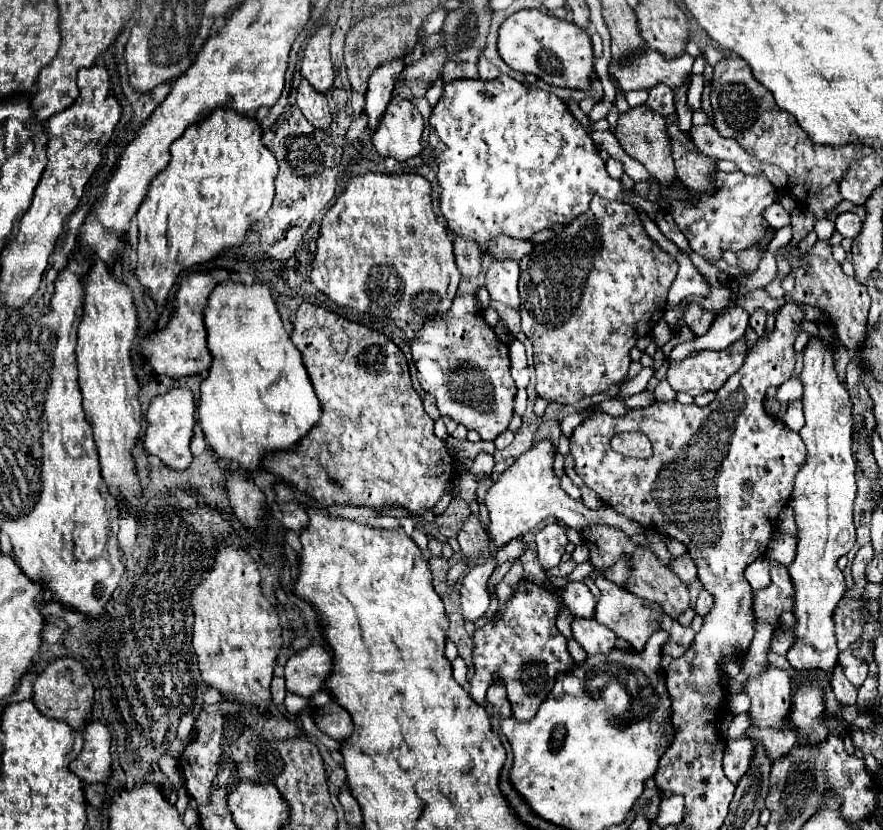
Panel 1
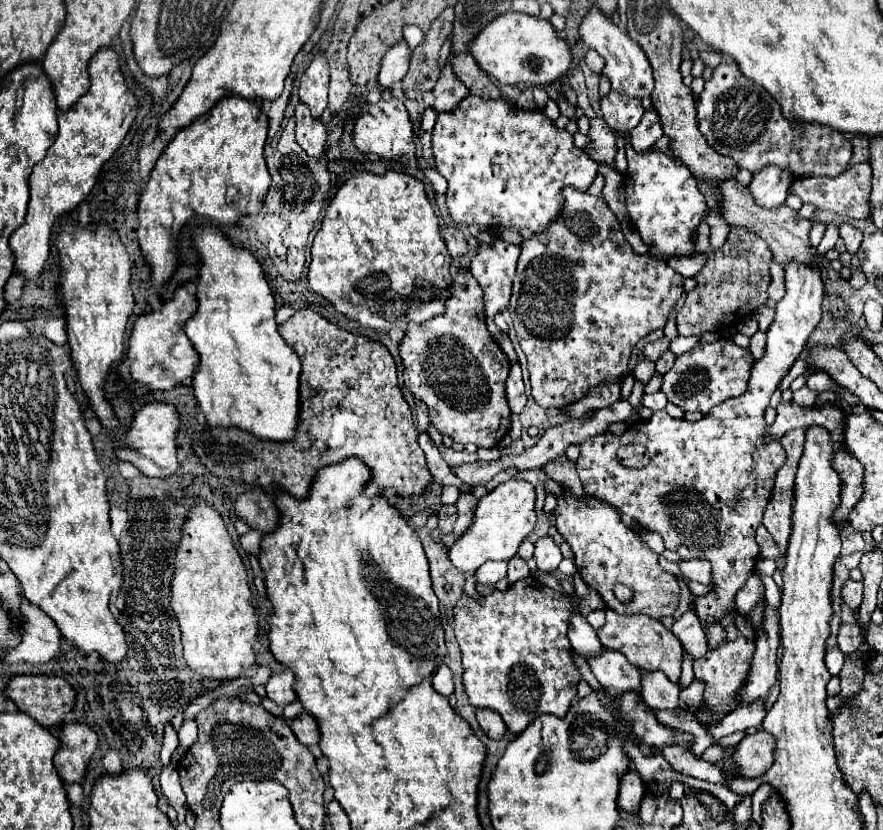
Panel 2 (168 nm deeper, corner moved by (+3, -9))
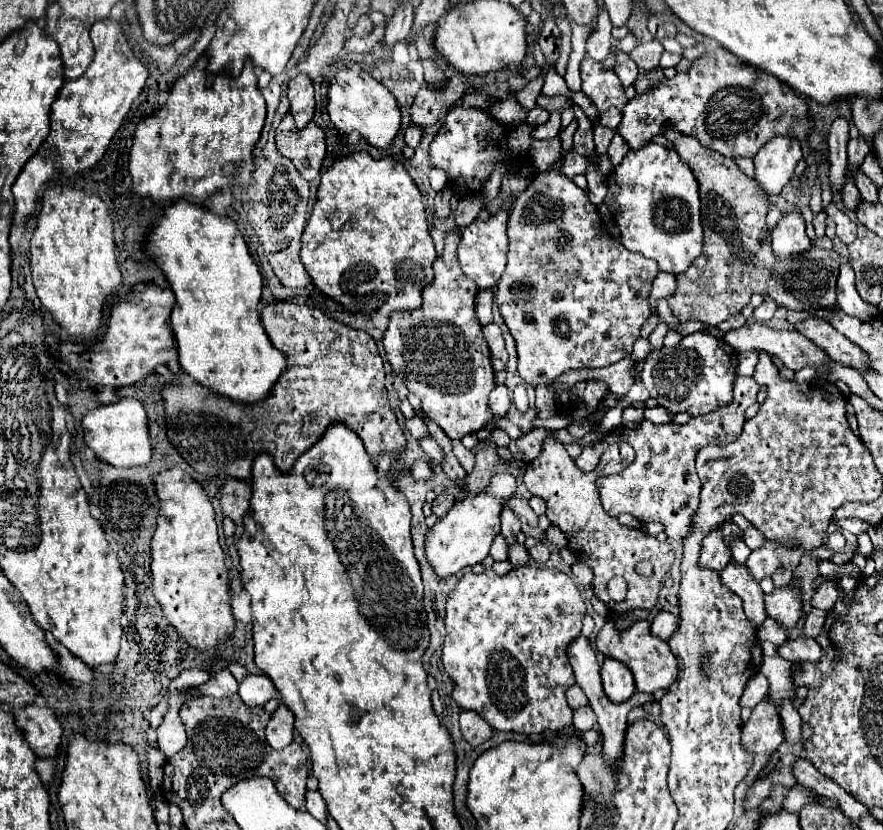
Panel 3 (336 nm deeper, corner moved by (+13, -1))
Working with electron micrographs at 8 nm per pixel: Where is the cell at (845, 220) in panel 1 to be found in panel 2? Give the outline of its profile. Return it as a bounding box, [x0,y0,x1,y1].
[840,224,862,254]

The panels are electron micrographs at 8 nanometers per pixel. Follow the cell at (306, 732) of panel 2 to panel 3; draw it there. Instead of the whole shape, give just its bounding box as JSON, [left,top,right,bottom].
[266,704,294,748]

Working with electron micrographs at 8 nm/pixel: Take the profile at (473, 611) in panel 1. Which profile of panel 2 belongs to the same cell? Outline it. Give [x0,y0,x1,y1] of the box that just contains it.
[476,562,508,584]

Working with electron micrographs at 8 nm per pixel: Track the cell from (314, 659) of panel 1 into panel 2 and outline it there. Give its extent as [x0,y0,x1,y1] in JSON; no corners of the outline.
[266,668,296,706]

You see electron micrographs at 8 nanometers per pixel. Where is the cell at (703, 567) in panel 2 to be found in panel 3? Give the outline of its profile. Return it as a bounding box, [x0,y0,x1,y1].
[698,528,732,572]

